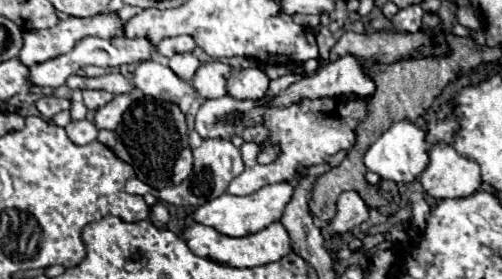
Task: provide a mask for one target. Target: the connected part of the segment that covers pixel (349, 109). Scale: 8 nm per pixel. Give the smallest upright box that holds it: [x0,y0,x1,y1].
[227,98,369,196]

